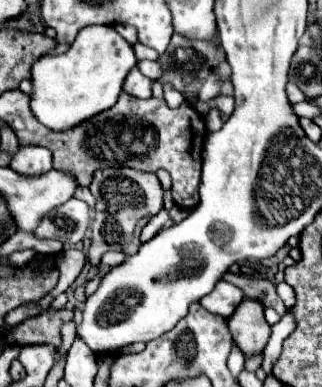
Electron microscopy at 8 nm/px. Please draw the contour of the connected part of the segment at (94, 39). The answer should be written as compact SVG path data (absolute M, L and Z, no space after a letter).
M90 25L84 27L70 49L62 55L44 55L32 65L32 95L30 95L30 109L34 117L46 125L52 131L64 131L80 125L80 121L88 121L88 117L94 117L96 113L102 113L104 109L110 109L120 91L122 83L128 75L128 69L136 65L136 55L132 51L132 45L126 43L110 25Z

